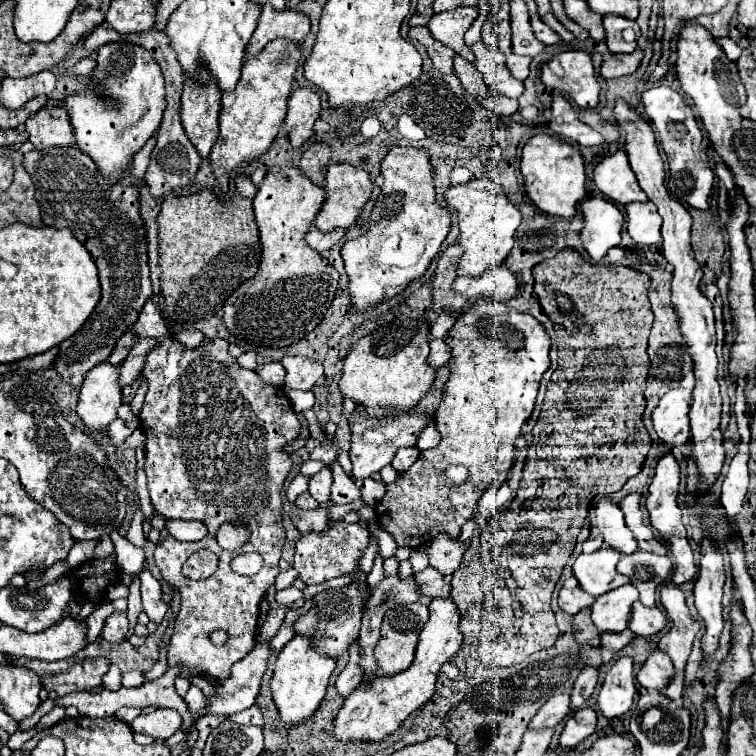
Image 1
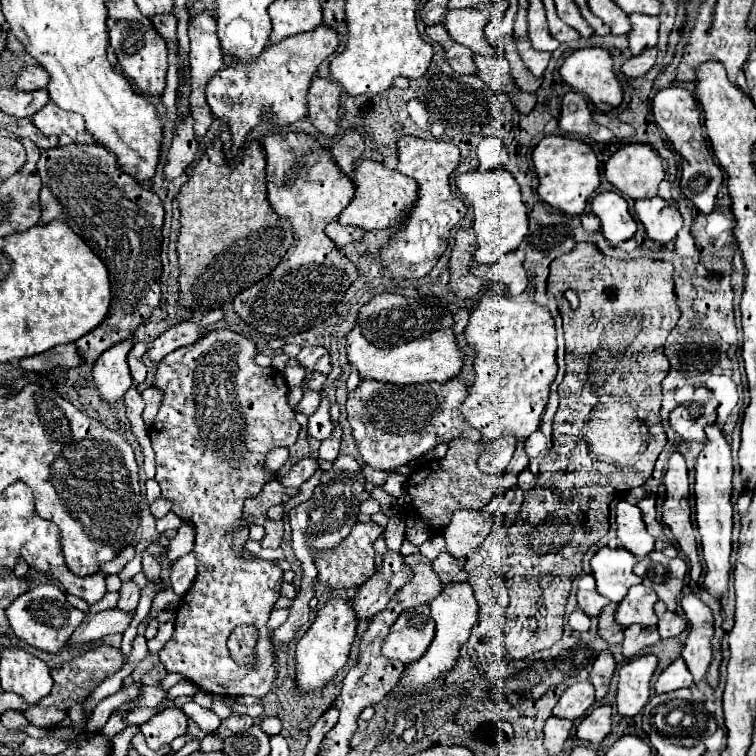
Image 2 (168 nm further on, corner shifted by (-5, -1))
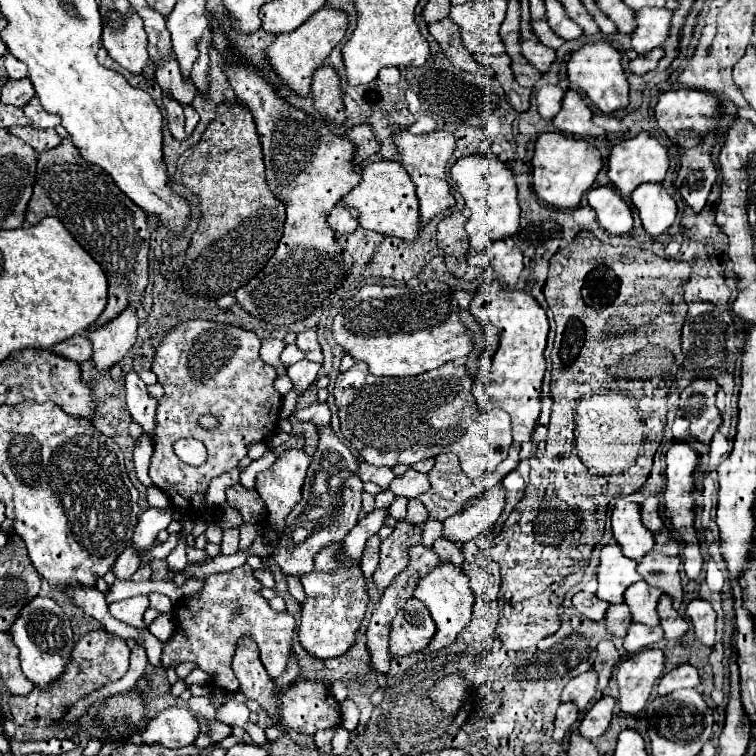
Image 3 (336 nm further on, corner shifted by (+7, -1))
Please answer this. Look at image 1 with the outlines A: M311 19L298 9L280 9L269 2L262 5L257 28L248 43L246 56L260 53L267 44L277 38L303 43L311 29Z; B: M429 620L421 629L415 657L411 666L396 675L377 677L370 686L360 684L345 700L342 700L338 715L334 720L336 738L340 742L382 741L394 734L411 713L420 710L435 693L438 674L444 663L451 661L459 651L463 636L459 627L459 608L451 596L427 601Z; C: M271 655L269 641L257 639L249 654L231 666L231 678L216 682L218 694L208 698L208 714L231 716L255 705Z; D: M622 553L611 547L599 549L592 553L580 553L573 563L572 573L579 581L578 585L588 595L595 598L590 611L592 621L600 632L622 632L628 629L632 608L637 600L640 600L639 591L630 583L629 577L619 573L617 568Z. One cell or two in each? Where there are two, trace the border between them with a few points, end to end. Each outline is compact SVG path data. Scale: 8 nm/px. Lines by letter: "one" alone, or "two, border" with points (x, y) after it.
A: one
B: one
C: one
D: two, border (629, 583), (608, 590), (595, 599)

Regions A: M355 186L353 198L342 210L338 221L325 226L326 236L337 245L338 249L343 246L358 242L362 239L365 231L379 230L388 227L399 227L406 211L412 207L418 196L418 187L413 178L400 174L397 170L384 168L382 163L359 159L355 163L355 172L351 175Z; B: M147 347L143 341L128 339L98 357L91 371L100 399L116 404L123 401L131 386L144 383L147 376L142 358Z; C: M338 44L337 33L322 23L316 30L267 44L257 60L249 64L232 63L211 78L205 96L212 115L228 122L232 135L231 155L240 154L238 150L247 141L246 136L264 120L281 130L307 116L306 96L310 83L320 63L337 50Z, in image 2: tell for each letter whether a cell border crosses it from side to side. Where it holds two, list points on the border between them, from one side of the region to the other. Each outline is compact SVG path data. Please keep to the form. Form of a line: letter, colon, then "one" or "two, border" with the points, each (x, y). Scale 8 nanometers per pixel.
A: two, border (336, 221), (351, 225), (365, 230)
B: two, border (135, 340), (126, 355), (127, 366), (134, 384)
C: one

